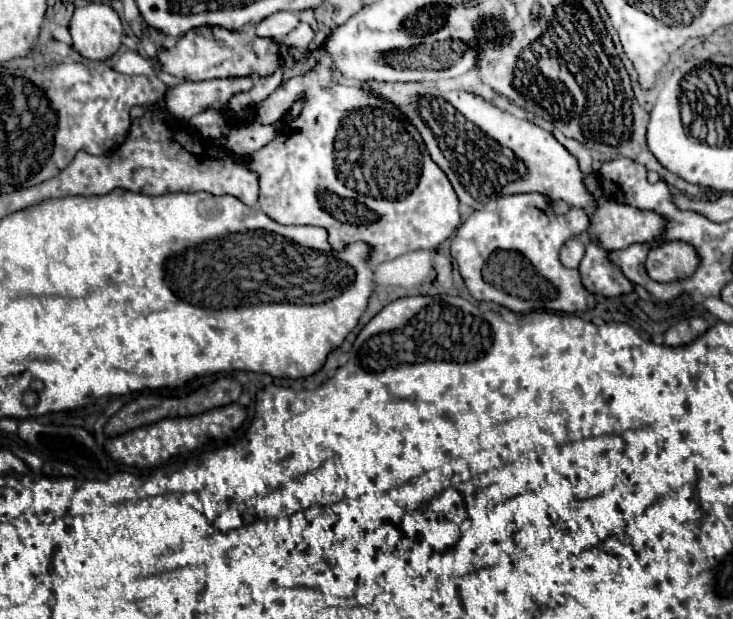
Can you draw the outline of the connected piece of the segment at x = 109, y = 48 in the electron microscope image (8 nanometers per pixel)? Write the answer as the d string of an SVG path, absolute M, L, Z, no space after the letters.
M89 3L73 11L71 23L73 49L85 59L109 59L121 45L123 25L119 15L105 3Z

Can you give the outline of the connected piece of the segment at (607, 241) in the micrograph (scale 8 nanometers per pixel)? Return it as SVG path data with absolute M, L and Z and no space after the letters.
M603 201L599 205L599 211L591 213L591 239L599 239L601 247L607 251L615 251L615 249L627 249L633 243L655 243L663 237L667 219L655 211L641 211L637 207L631 205L621 205L615 201Z

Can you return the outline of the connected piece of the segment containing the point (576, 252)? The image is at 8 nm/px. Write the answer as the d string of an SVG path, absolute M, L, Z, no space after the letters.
M573 237L573 239L569 239L563 247L561 247L561 263L565 265L565 267L579 267L579 263L581 263L581 259L583 259L583 253L585 253L585 243L583 243L583 239L577 239L577 237Z

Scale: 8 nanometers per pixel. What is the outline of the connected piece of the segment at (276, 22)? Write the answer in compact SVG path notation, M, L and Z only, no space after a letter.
M279 11L279 13L263 19L257 25L257 35L259 37L267 37L267 39L281 39L283 35L287 35L297 25L299 25L299 17L295 13Z

